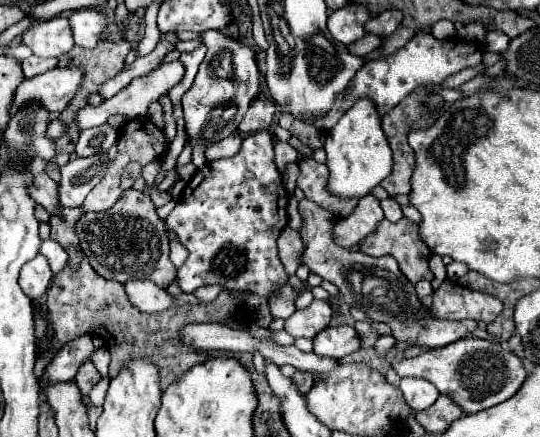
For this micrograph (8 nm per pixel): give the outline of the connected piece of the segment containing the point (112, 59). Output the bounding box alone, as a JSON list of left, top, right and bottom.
[58,37,132,113]

